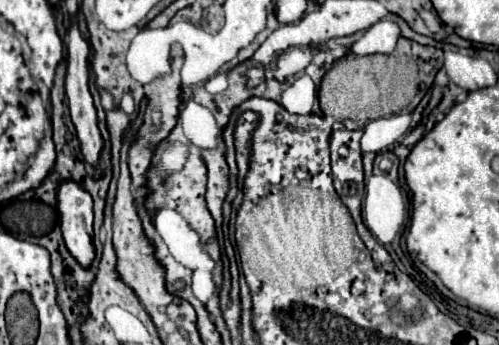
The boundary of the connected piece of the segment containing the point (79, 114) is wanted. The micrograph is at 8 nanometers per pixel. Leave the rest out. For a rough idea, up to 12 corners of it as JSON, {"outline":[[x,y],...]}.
{"outline":[[68,33],[66,97],[82,155],[100,177],[102,137],[88,89],[88,43]]}

